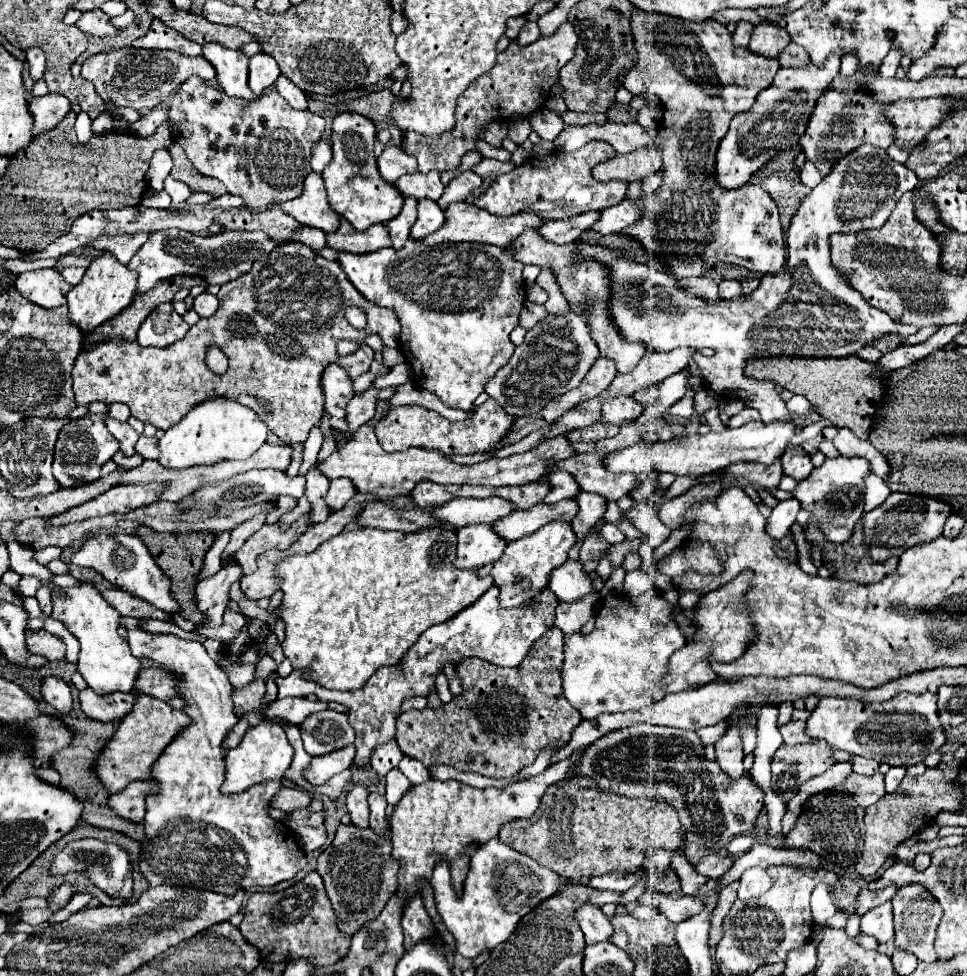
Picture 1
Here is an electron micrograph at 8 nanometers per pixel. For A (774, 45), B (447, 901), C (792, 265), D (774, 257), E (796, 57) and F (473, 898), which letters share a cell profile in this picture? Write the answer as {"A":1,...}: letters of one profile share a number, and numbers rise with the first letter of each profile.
{"A":1,"B":2,"C":3,"D":4,"E":5,"F":2}

